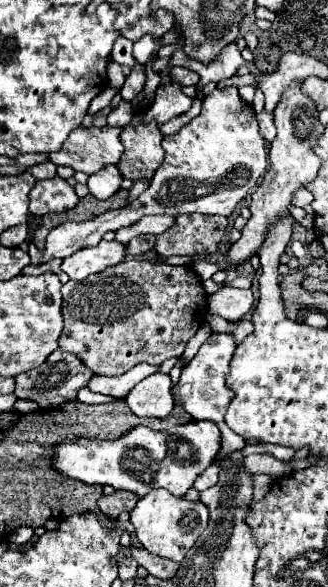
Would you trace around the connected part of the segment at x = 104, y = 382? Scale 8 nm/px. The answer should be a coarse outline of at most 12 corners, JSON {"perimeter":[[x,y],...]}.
{"perimeter":[[139,363],[119,377],[93,377],[89,389],[115,399],[159,367]]}

